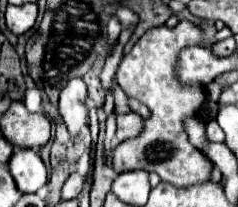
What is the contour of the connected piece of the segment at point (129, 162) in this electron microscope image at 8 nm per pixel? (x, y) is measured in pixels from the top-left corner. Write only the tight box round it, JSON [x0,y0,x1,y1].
[112,19,212,187]

